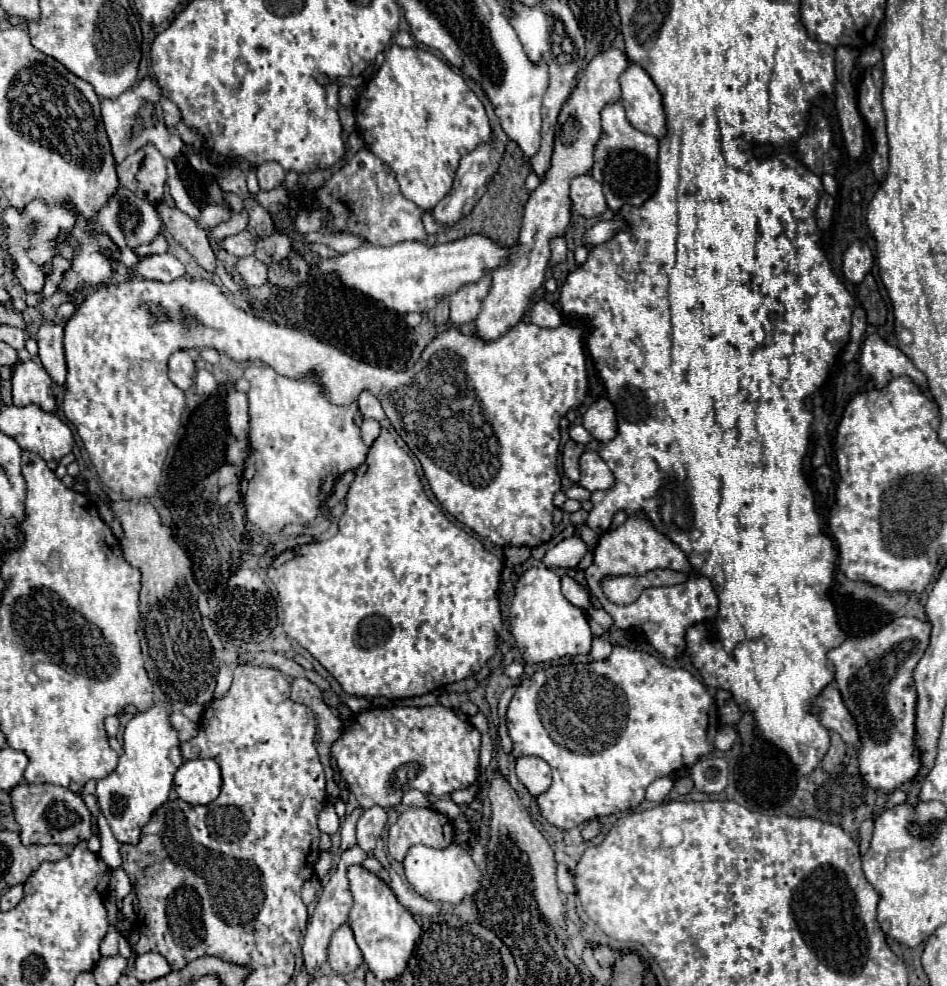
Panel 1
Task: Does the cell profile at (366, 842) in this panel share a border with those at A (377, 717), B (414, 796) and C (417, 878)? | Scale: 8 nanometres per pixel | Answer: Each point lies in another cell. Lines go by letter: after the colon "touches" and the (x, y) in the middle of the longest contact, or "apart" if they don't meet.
A: touches (377, 805)
B: apart
C: apart

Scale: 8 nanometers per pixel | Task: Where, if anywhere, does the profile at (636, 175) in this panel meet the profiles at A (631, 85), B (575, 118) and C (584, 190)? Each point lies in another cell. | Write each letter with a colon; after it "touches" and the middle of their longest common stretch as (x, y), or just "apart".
A: touches (633, 125)
B: touches (601, 132)
C: touches (601, 188)

